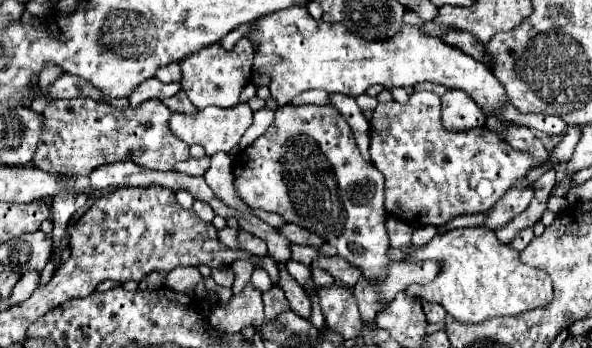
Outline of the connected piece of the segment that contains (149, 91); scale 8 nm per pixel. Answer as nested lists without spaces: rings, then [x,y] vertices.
[[[152,77],[152,81],[144,81],[144,85],[140,85],[140,89],[136,89],[136,93],[132,93],[130,107],[138,107],[140,103],[148,101],[148,99],[164,99],[164,97],[172,97],[180,91],[180,85],[170,83],[164,85],[162,81],[158,81],[156,77]]]

